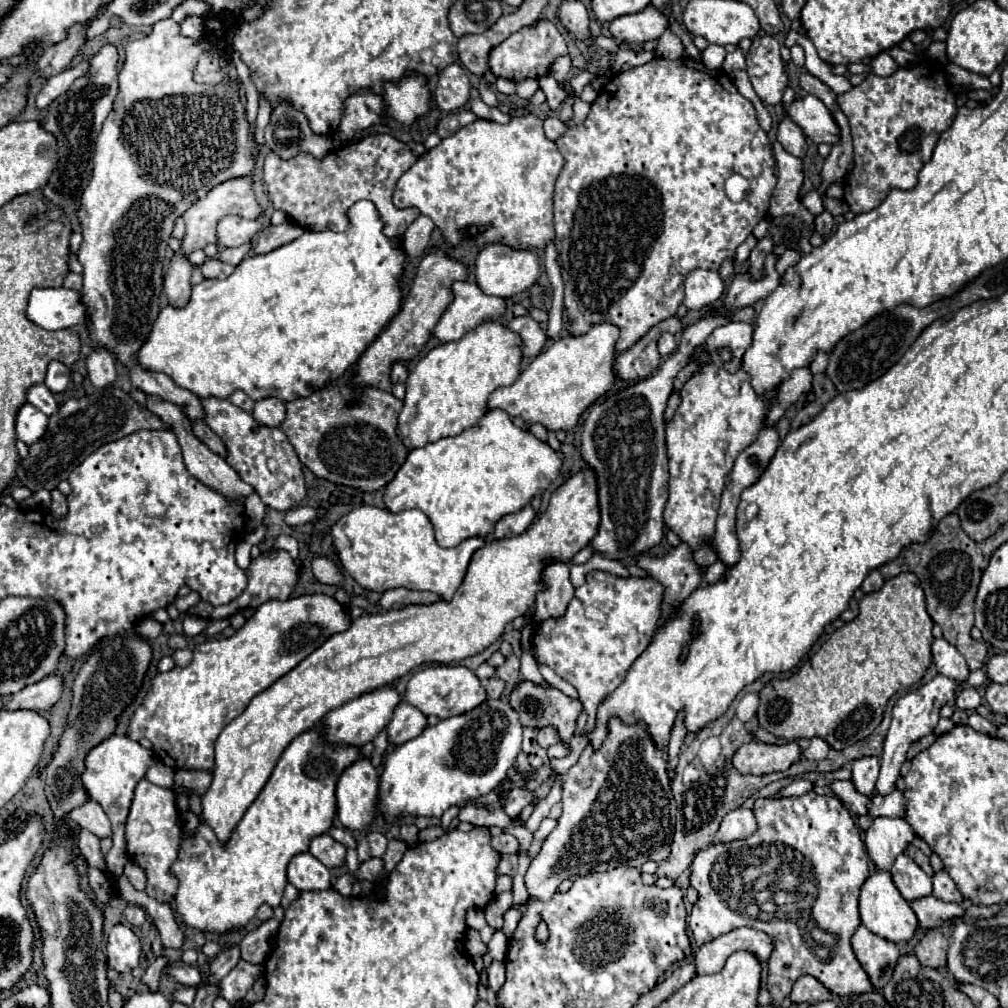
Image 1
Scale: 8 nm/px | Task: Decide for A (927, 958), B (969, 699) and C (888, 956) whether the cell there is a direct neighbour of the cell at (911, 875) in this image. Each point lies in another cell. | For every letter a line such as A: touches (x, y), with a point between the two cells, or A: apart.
A: apart
B: apart
C: apart

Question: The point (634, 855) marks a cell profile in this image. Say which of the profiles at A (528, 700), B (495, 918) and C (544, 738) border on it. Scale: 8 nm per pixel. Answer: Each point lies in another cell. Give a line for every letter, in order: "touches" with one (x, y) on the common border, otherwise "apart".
A: touches (530, 729)
B: touches (502, 916)
C: touches (537, 742)

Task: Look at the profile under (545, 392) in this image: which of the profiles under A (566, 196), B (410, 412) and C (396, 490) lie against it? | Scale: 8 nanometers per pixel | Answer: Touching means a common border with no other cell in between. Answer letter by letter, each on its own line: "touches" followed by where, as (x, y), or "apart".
A: touches (597, 325)
B: touches (499, 387)
C: touches (502, 411)

